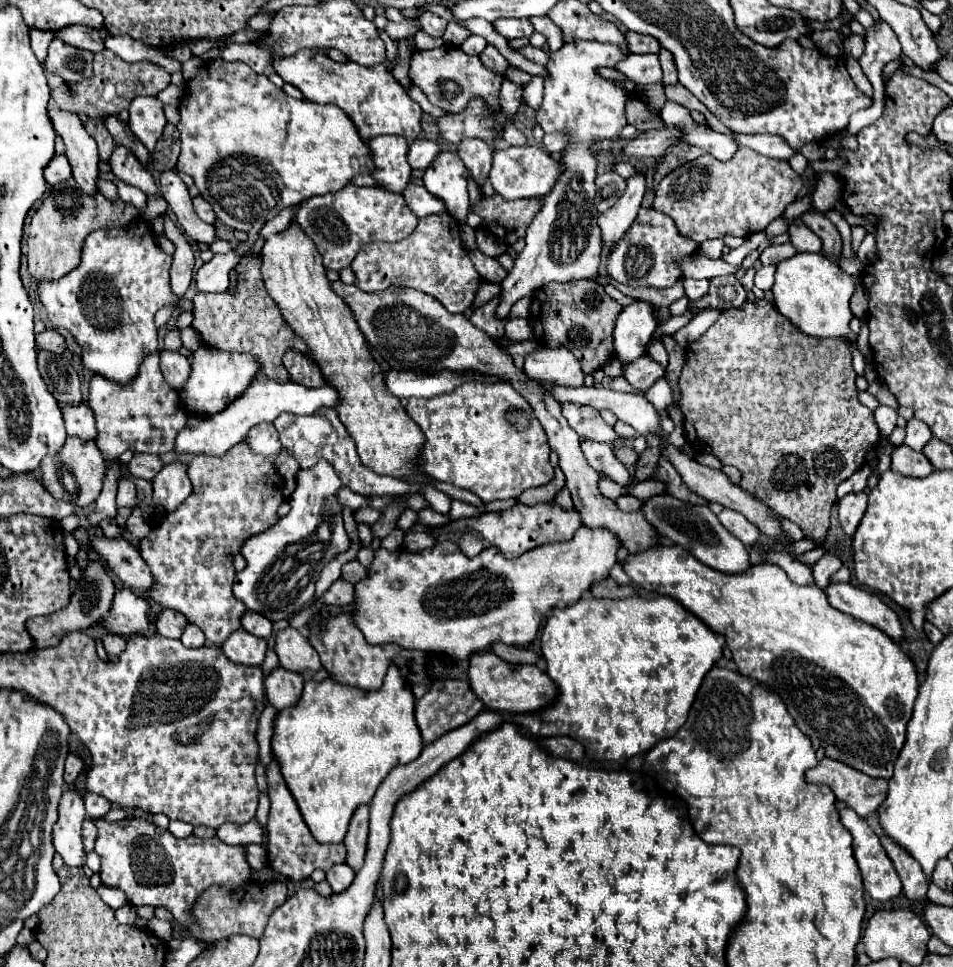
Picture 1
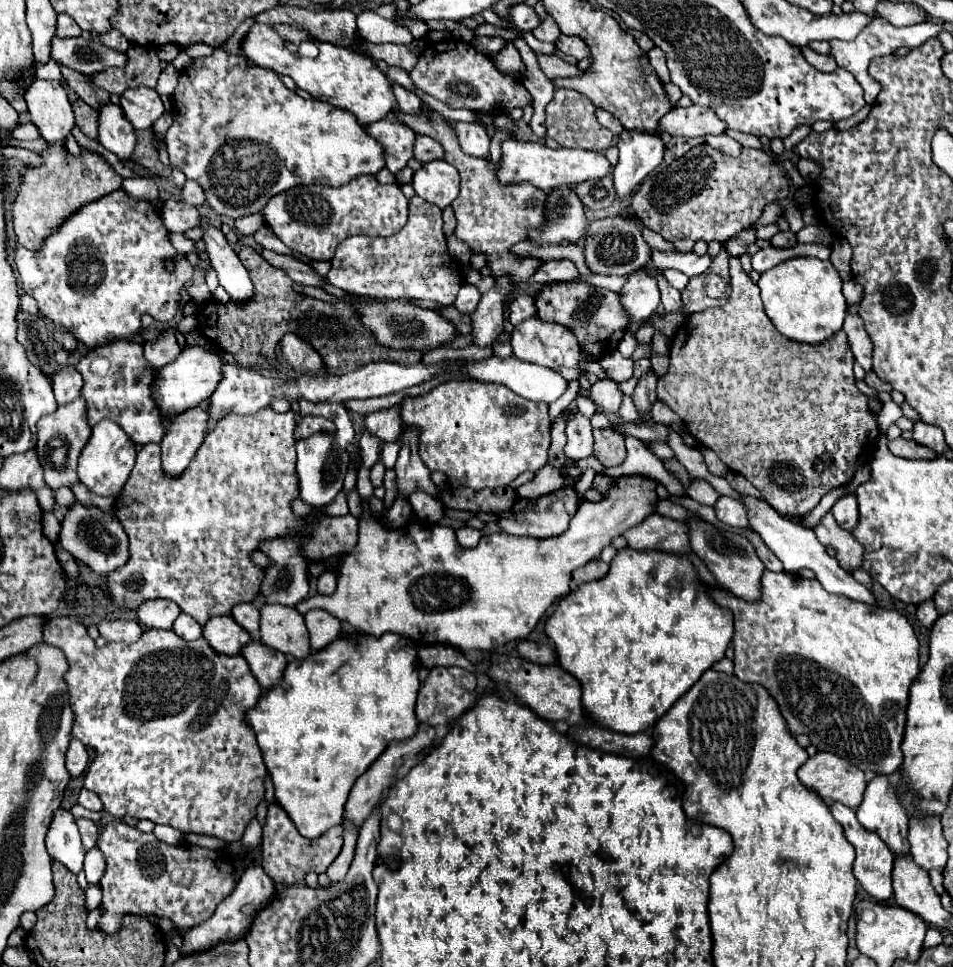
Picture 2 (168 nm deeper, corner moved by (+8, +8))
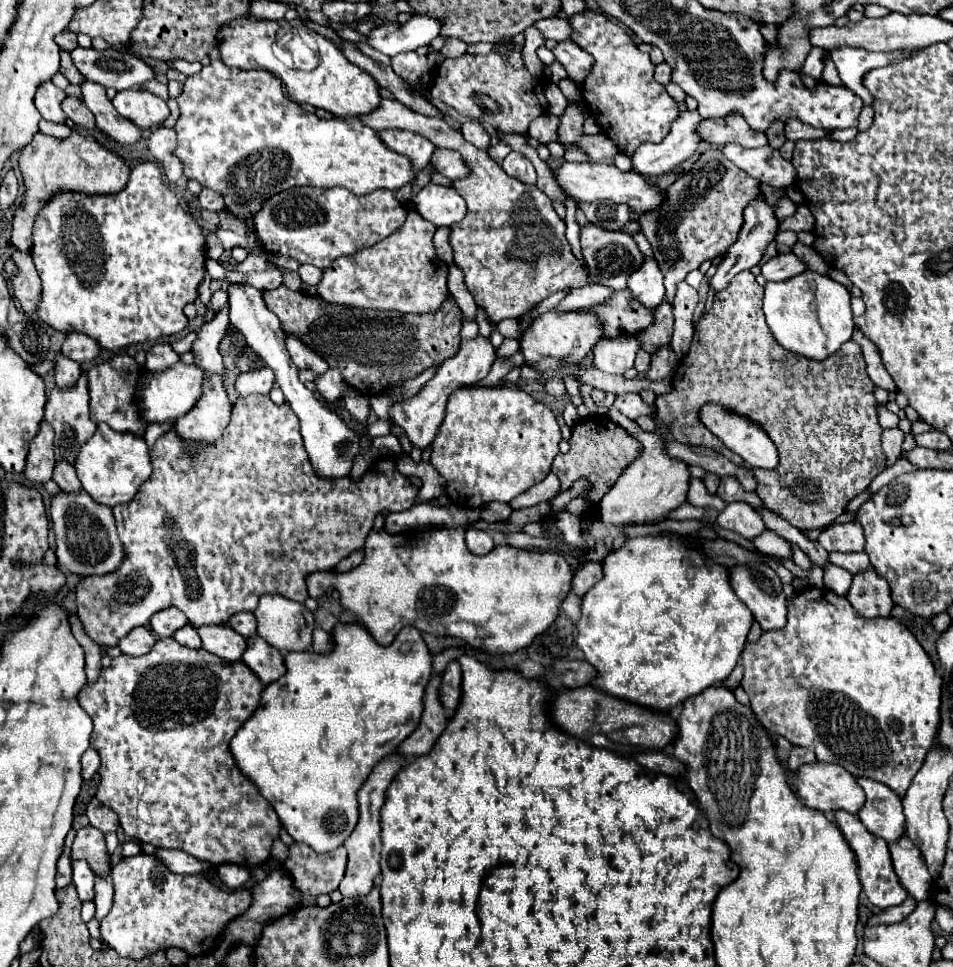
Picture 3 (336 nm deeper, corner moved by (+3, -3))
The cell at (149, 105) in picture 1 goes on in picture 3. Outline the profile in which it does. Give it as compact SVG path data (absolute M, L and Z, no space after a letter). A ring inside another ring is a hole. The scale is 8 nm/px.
M122 90L116 94L112 104L120 116L140 126L140 130L162 126L162 122L170 116L166 102L146 90Z

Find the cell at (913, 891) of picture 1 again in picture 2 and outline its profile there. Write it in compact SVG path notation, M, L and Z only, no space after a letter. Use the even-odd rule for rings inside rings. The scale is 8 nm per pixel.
M877 775L867 783L857 819L865 829L877 833L895 855L909 853L907 809L899 803L899 795L887 777Z

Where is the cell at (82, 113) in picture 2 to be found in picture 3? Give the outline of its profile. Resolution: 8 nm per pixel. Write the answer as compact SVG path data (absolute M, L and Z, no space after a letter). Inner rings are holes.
M68 96L64 102L62 102L62 110L66 112L66 116L76 124L80 126L82 130L88 130L92 132L94 130L94 114L84 106L84 102L76 96Z

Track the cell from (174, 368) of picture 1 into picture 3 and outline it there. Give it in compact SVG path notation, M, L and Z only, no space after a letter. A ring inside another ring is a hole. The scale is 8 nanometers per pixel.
M156 342L146 354L146 370L160 372L160 370L166 370L168 366L176 364L178 360L180 360L180 356L172 350L172 346L168 342Z

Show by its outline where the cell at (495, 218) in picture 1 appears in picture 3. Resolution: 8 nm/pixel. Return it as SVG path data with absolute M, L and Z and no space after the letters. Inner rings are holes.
M384 100L372 114L368 114L368 118L360 118L360 120L378 132L388 130L388 128L396 128L396 130L410 130L410 132L422 134L434 146L456 150L464 158L464 164L468 166L470 172L468 172L468 178L456 180L454 188L466 200L468 214L456 226L450 226L450 230L452 230L450 244L454 248L454 262L464 272L464 282L466 282L468 290L474 294L476 304L486 308L492 322L498 324L504 318L516 318L518 320L528 310L536 308L536 304L542 302L544 298L548 298L550 294L554 294L566 286L578 288L578 286L584 286L588 282L588 274L586 274L584 266L574 258L574 254L570 250L570 244L564 236L566 224L556 214L552 200L544 192L540 192L534 184L526 184L526 182L520 182L516 178L510 178L488 156L488 152L478 150L476 146L466 142L464 136L460 134L460 130L452 128L444 118L424 118L422 114L408 110L406 106L402 106L396 100Z

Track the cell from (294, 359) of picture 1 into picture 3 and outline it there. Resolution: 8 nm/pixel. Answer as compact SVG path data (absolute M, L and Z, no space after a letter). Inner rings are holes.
M288 336L286 346L288 346L290 358L296 364L296 368L312 370L314 374L324 374L328 370L328 364L318 354L314 354L310 348L306 348L296 336Z

